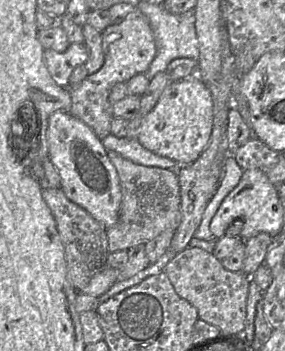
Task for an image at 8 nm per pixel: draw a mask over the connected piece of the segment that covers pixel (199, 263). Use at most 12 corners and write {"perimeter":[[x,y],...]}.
{"perimeter":[[200,248],[163,269],[199,319],[245,328],[250,276]]}

